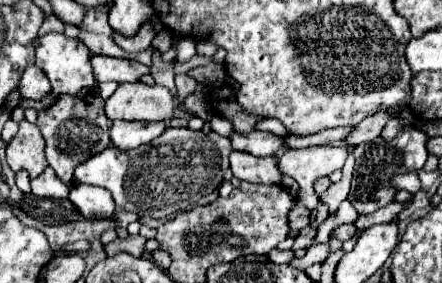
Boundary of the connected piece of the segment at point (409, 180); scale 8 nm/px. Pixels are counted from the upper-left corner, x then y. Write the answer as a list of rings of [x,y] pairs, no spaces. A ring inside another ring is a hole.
[[[403,173],[403,175],[393,175],[391,177],[391,187],[395,189],[407,189],[409,193],[417,193],[421,183],[419,183],[419,177],[417,173]]]

